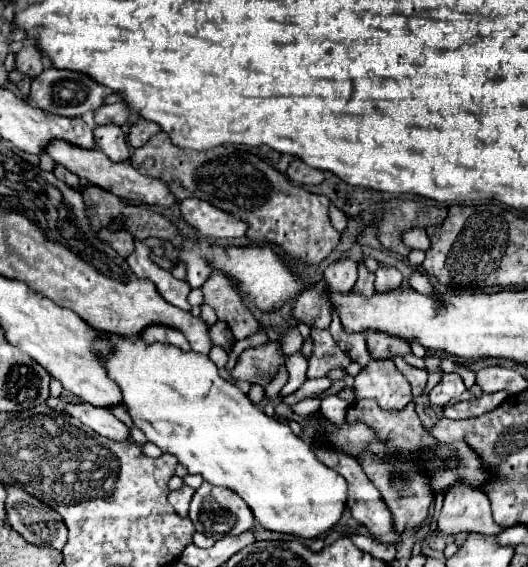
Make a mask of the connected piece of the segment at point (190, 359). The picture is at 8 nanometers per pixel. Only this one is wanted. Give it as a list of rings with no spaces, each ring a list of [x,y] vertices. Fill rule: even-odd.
[[[105,334],[105,340],[117,344],[117,356],[109,360],[109,376],[117,380],[135,426],[145,432],[149,442],[177,456],[177,460],[187,466],[189,474],[201,474],[207,482],[239,494],[251,508],[255,520],[271,532],[297,538],[319,538],[341,520],[349,498],[347,482],[321,464],[313,448],[295,436],[287,424],[261,412],[235,384],[223,380],[209,356],[183,352],[159,342],[147,346],[141,338],[133,342],[129,338]]]

